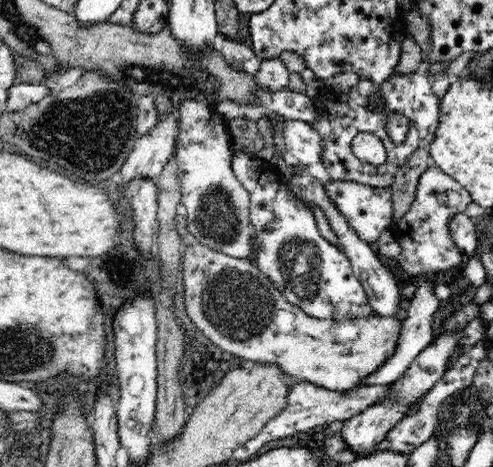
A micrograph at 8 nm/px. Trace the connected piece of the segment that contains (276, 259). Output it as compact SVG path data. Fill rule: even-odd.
M235 150L232 171L250 197L250 224L253 230L251 238L256 239L252 261L281 291L282 296L312 318L340 320L373 314L372 307L368 305L368 295L360 279L352 272L348 257L321 234L316 215L309 206L305 206L302 197L294 195L288 180L278 171L277 165L265 165L262 159L253 154Z

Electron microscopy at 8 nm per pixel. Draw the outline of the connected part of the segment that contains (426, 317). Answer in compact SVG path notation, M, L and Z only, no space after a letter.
M430 280L420 281L417 284L417 293L410 301L410 305L407 310L408 315L401 326L401 344L398 345L397 352L394 353L394 356L390 358L390 360L386 361L386 364L381 366L381 368L378 369L377 372L361 386L388 386L390 382L394 382L394 380L400 378L400 376L408 370L411 361L416 358L420 351L429 346L437 325L439 312L444 304L442 300L438 299L438 297L434 295L433 290L435 286L436 283Z

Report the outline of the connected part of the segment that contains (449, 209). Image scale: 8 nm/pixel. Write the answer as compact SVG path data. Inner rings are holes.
M436 165L424 170L418 178L416 196L410 210L391 226L395 240L402 247L394 261L410 276L456 268L462 262L464 252L450 236L448 224L454 215L464 213L471 202L469 192L454 177L448 176Z

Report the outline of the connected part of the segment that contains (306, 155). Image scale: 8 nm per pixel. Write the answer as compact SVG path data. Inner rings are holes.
M286 119L278 124L278 128L284 132L284 140L286 140L286 148L297 159L298 164L316 164L322 163L323 143L320 136L311 129L306 122L294 119Z

